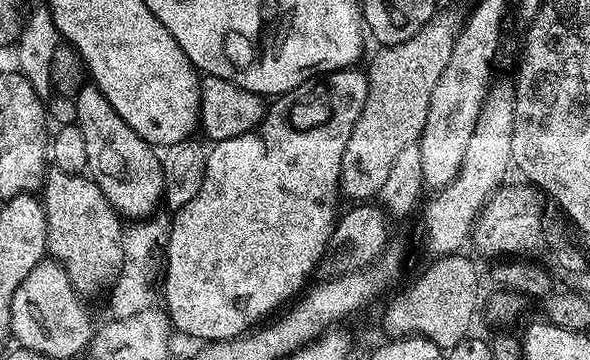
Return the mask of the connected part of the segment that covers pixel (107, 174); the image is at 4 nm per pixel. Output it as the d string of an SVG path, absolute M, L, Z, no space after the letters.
M92 83L81 85L73 104L77 113L76 126L86 141L88 172L109 203L126 218L137 217L159 205L163 196L163 175L153 147L119 117L102 91Z

